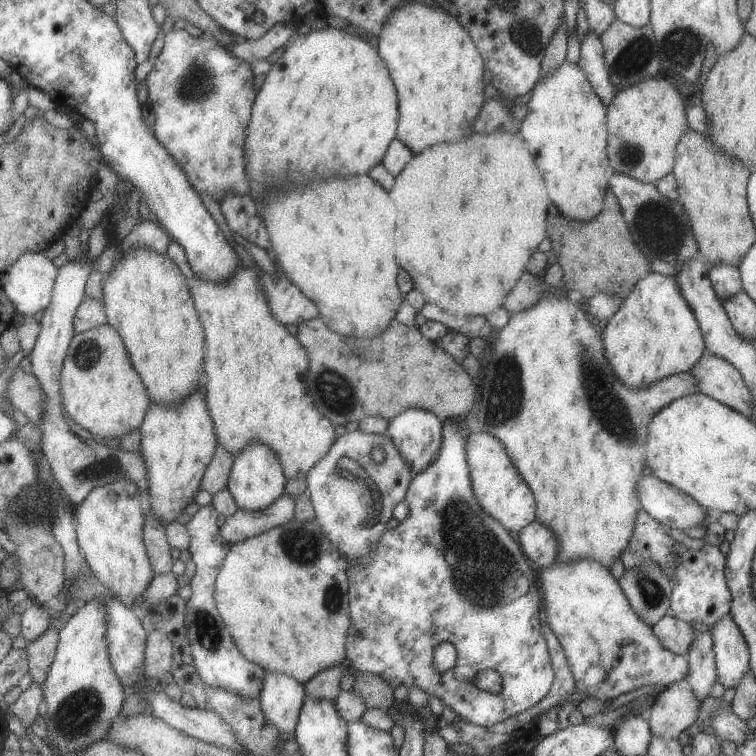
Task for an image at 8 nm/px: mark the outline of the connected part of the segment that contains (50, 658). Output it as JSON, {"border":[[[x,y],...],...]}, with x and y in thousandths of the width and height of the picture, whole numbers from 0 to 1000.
{"border":[[[69,827],[56,841],[37,849],[34,854],[38,892],[42,894],[44,902],[56,910],[62,902],[63,889],[71,874],[77,849],[78,832]]]}

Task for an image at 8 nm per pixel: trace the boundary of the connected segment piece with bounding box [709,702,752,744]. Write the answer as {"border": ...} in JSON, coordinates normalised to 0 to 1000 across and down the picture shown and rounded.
{"border":[[[962,929],[940,947],[938,960],[944,964],[951,979],[966,979],[974,984],[983,983],[987,974],[995,971],[988,955],[978,950]]]}

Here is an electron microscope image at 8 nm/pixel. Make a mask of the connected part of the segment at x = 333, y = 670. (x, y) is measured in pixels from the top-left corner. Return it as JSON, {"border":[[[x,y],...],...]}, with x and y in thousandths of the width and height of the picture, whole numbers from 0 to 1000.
{"border":[[[454,877],[425,888],[403,905],[403,919],[409,919],[414,925],[443,929],[452,915],[450,906],[458,881],[459,878]]]}

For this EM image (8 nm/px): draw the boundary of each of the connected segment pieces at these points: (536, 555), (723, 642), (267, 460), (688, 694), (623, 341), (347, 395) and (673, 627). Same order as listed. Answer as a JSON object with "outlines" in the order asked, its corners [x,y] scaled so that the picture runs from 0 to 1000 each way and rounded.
{"outlines":[[[[704,689],[681,709],[685,709],[693,733],[709,749],[714,749],[713,754],[725,751],[737,742],[738,714],[725,696]]],[[[959,813],[940,829],[950,902],[958,910],[976,910],[984,892],[993,888],[992,860],[968,815]]],[[[344,585],[329,586],[308,606],[300,646],[307,652],[312,668],[323,676],[347,676],[358,669],[377,652],[380,634],[368,603],[353,589]]],[[[894,901],[884,906],[868,921],[868,926],[858,942],[856,951],[861,964],[861,972],[877,976],[897,978],[901,970],[905,970],[915,958],[922,955],[926,946],[929,929],[921,923],[921,918],[913,913],[913,909],[903,902]]],[[[865,357],[844,370],[824,397],[823,407],[798,434],[802,476],[812,497],[836,516],[857,513],[881,497],[914,491],[931,468],[931,443],[894,370]]],[[[422,419],[394,429],[392,447],[407,466],[407,519],[411,519],[419,542],[444,565],[476,558],[484,550],[503,550],[508,556],[519,556],[540,540],[571,545],[587,563],[612,560],[619,548],[627,545],[624,540],[630,528],[630,511],[624,505],[626,500],[597,468],[566,450],[553,431],[537,431],[521,422],[503,444],[463,447],[439,439]]],[[[885,811],[864,828],[864,835],[873,852],[886,862],[903,869],[913,862],[918,847],[918,824],[905,823]]]]}

